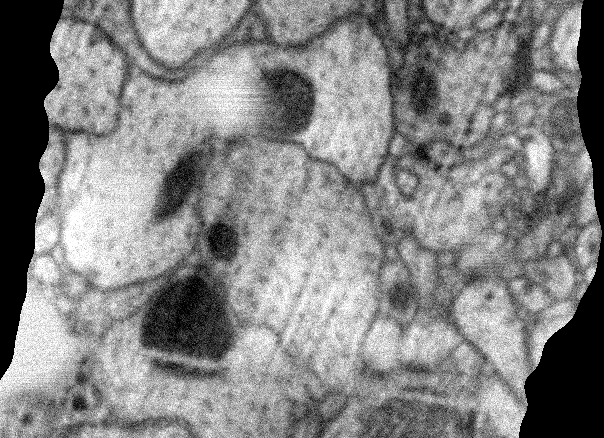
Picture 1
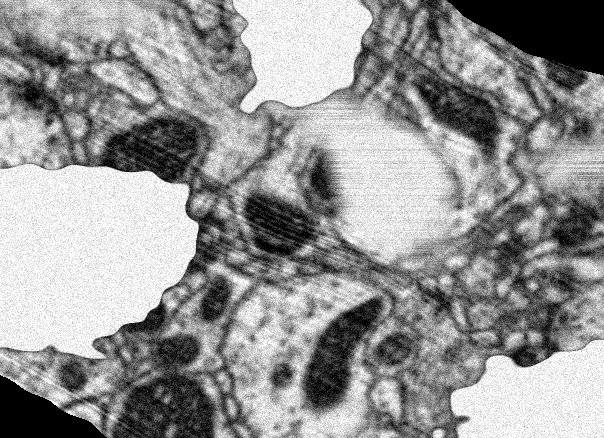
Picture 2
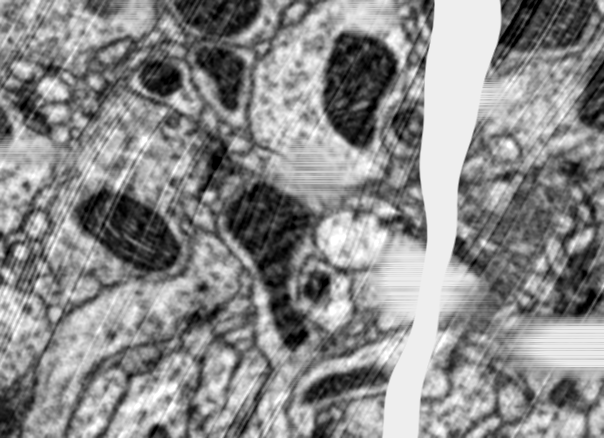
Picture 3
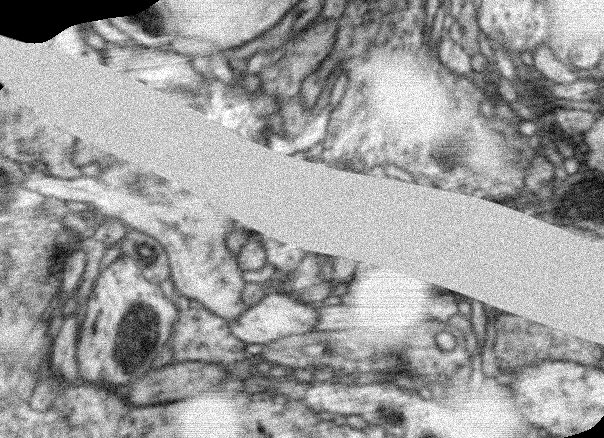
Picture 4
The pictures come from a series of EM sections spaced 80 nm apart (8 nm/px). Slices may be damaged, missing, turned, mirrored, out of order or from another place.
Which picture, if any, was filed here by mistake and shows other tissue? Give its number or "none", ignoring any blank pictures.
1

